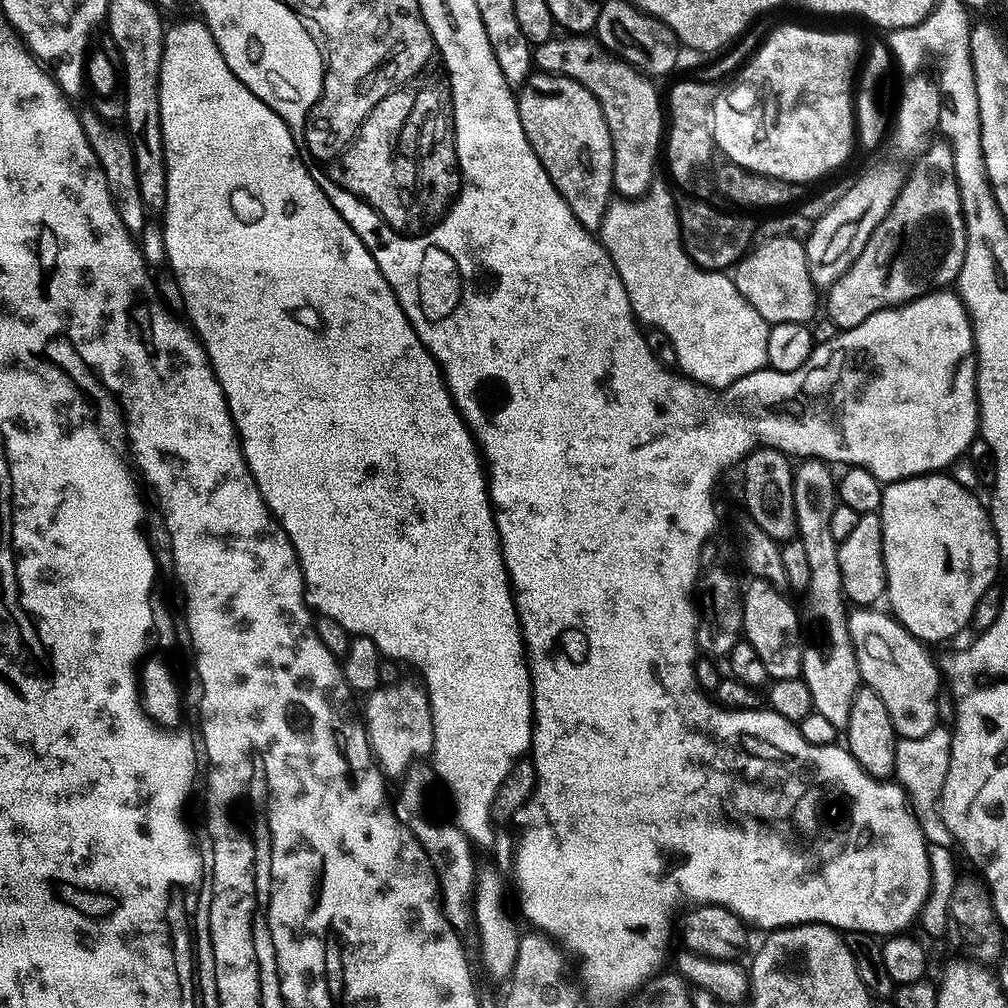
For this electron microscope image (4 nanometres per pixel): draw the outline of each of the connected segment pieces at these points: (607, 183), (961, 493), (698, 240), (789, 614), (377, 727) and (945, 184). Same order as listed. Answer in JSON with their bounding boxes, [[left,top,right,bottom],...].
[[516,70,614,229],[879,474,1002,646],[675,194,756,270],[742,579,805,680],[362,680,432,778],[826,143,966,329]]

